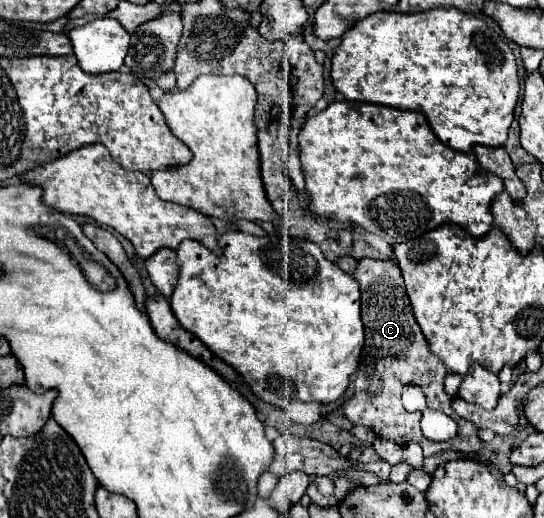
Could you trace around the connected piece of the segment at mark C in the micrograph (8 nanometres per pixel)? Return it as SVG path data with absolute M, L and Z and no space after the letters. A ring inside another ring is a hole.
M362 258L358 260L358 268L354 270L354 278L358 280L360 292L362 292L362 322L366 328L366 342L364 342L362 360L354 380L354 386L356 386L354 396L342 406L346 418L354 424L362 424L370 428L378 438L392 440L400 446L408 442L418 442L424 450L424 456L432 456L442 450L456 450L464 454L478 452L482 448L482 442L476 434L478 428L470 424L468 420L460 418L450 408L452 396L444 392L444 376L446 376L444 364L430 352L428 342L418 322L414 320L400 266L392 260L382 262L374 258ZM410 382L424 390L428 408L442 410L444 414L454 418L454 422L458 424L456 438L448 442L432 442L422 434L420 430L422 414L420 412L410 414L402 408L400 392Z

